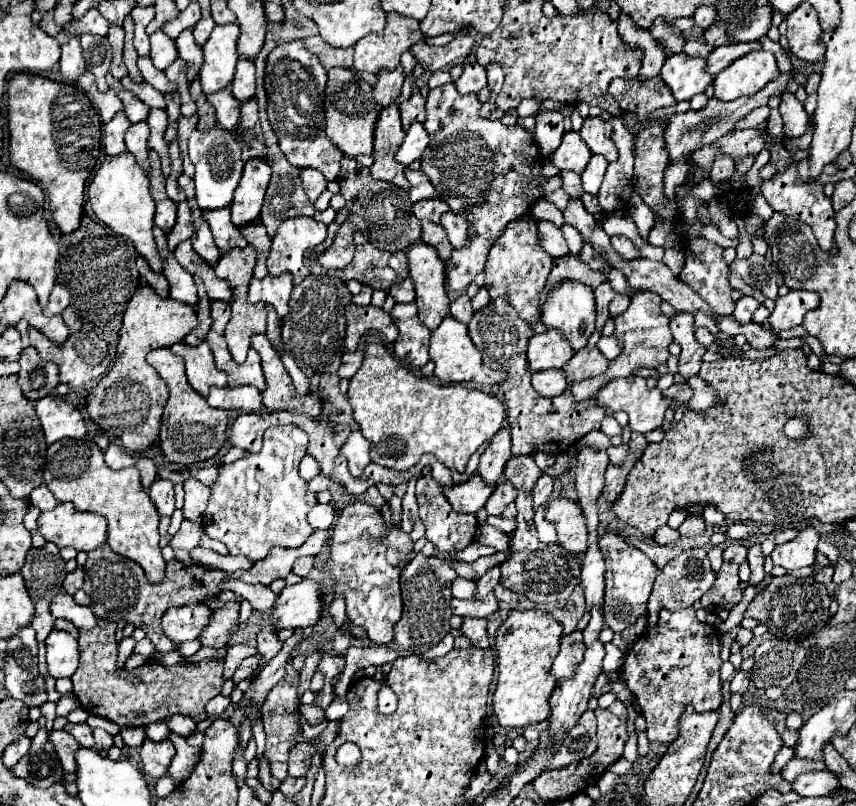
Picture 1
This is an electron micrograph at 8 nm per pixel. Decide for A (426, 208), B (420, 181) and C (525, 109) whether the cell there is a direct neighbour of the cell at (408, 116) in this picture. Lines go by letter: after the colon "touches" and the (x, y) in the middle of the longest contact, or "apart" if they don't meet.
A: apart
B: apart
C: apart

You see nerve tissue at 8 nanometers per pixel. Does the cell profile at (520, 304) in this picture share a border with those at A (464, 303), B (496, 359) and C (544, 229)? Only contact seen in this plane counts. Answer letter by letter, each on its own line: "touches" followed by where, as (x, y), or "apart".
A: apart
B: touches (516, 311)
C: touches (538, 241)

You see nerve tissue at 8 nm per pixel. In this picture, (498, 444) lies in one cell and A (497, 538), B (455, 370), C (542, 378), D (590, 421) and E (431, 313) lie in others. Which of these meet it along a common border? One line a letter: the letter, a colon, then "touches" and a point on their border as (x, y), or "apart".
A: apart
B: apart
C: apart
D: touches (510, 437)
E: apart

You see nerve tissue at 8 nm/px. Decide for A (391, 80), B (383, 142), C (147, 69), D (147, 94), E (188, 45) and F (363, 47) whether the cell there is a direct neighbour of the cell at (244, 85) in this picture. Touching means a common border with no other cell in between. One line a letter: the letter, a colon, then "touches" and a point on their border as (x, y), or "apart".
A: apart
B: apart
C: apart
D: apart
E: apart
F: apart

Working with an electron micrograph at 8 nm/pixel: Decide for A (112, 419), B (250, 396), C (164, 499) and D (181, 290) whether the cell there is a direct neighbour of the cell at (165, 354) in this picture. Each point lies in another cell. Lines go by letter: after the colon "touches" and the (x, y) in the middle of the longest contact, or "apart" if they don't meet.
A: touches (162, 381)
B: touches (214, 407)
C: apart
D: apart

